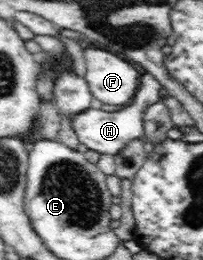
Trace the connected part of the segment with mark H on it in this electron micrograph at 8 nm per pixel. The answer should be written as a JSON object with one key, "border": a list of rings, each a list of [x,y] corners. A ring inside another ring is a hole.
{"border":[[[144,73],[139,80],[138,88],[129,104],[119,110],[104,111],[89,108],[81,113],[76,113],[72,119],[72,128],[82,144],[86,144],[92,151],[101,154],[118,154],[129,142],[144,139],[144,113],[150,104],[160,99],[162,85],[153,74]]]}

